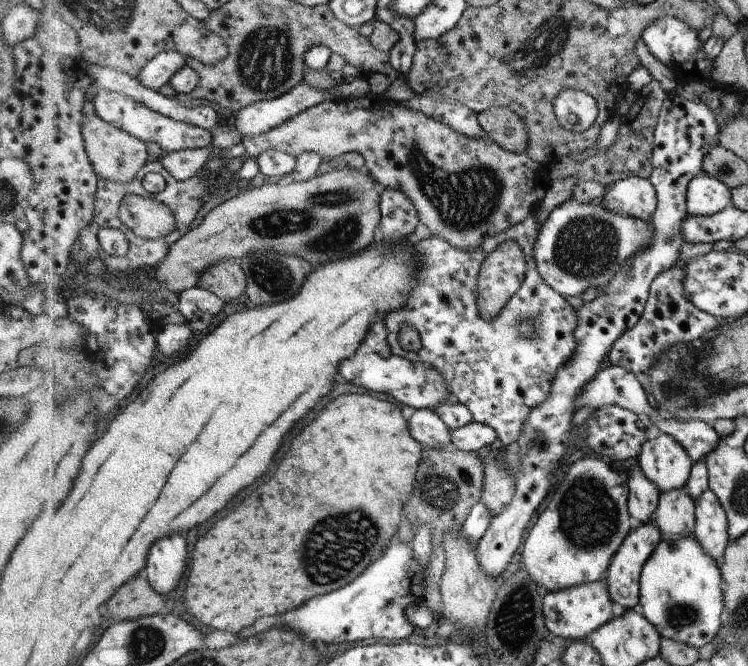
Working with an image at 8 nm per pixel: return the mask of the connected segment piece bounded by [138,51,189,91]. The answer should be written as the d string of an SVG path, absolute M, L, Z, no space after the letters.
M163 52L145 66L140 76L138 76L138 80L142 82L142 86L159 91L166 84L171 85L172 78L184 66L189 65L188 58L189 56L182 54L182 52Z

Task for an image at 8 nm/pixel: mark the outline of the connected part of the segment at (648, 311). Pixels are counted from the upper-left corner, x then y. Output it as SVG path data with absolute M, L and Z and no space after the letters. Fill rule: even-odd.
M685 265L671 267L669 270L662 271L653 280L649 288L649 300L646 300L645 312L641 320L630 331L626 331L610 351L608 358L609 365L618 365L626 368L628 372L646 372L652 368L652 364L658 360L658 356L676 346L676 344L698 344L704 338L706 332L714 330L718 326L716 317L690 302L686 298L684 290Z

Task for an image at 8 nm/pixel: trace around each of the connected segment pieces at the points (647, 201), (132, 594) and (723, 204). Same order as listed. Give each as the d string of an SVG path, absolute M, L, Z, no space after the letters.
M631 176L610 185L599 200L606 210L622 216L650 220L657 211L657 190L649 179Z
M138 576L118 590L108 608L120 620L159 615L166 608L166 596L158 594L148 578Z
M702 172L688 187L688 214L692 216L712 216L732 207L732 193L721 180Z

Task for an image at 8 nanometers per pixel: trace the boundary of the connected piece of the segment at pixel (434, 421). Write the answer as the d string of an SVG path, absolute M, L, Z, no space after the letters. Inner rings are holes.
M416 409L410 418L410 433L413 434L414 440L436 450L453 446L450 431L433 410Z

